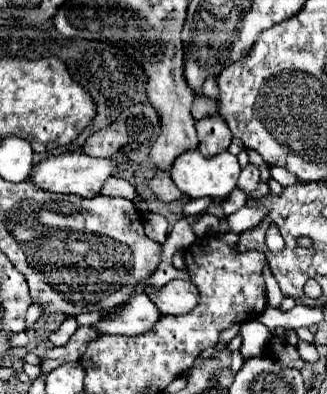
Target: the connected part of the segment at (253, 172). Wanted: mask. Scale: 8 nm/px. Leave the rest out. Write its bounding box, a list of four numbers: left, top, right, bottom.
[238,165,260,195]

